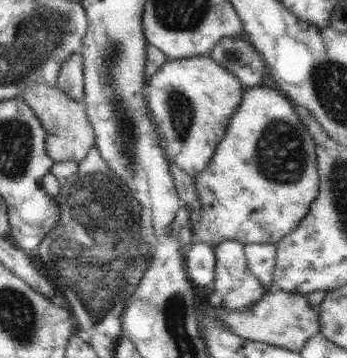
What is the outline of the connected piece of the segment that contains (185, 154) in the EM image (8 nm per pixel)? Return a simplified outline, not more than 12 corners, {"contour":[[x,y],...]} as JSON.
{"contour":[[209,55],[166,59],[145,88],[164,148],[208,166],[247,88]]}

